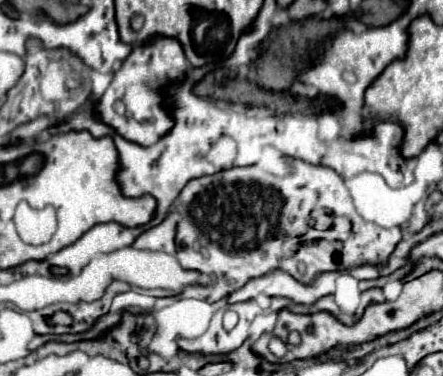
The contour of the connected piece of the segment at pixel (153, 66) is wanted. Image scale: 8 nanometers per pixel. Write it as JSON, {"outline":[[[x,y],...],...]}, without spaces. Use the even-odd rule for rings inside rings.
{"outline":[[[157,36],[149,44],[135,46],[133,52],[123,60],[121,68],[115,72],[105,94],[97,100],[97,112],[101,120],[115,128],[115,132],[123,138],[137,144],[143,144],[143,140],[147,138],[159,138],[167,134],[173,126],[173,120],[161,106],[163,96],[159,94],[159,90],[169,82],[181,80],[187,68],[187,58],[175,38]]]}

